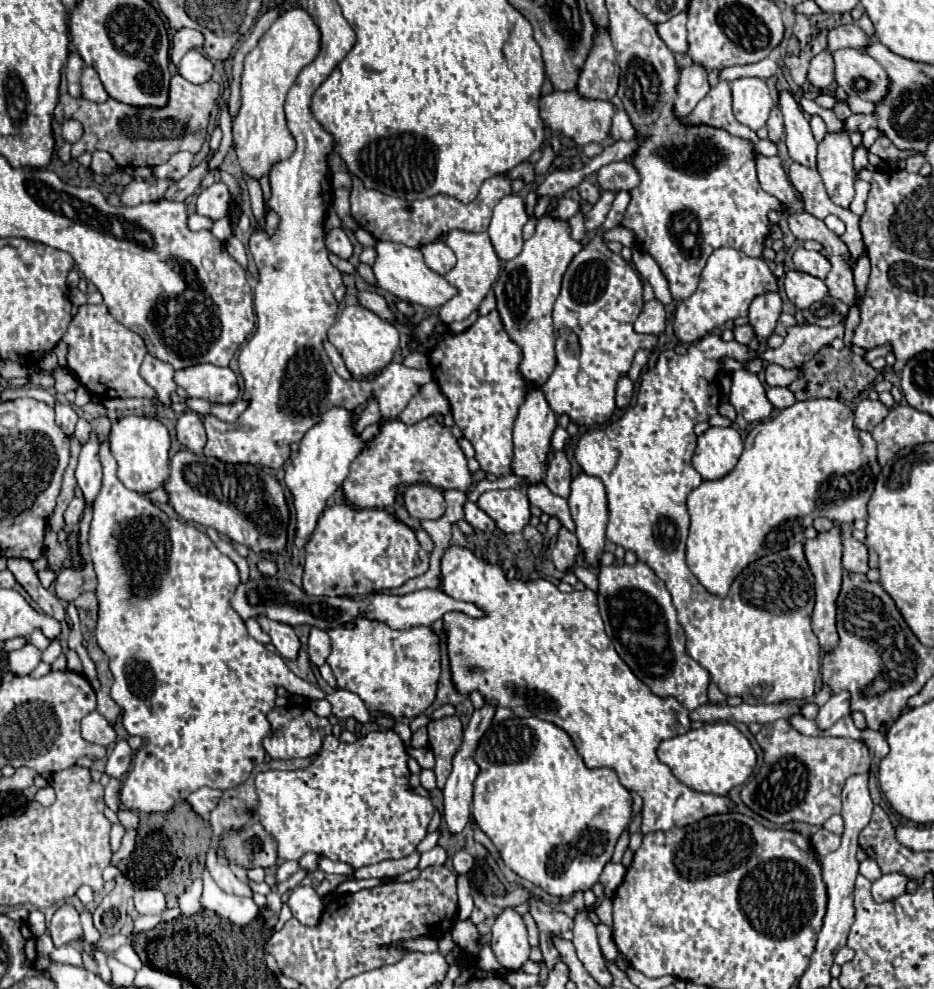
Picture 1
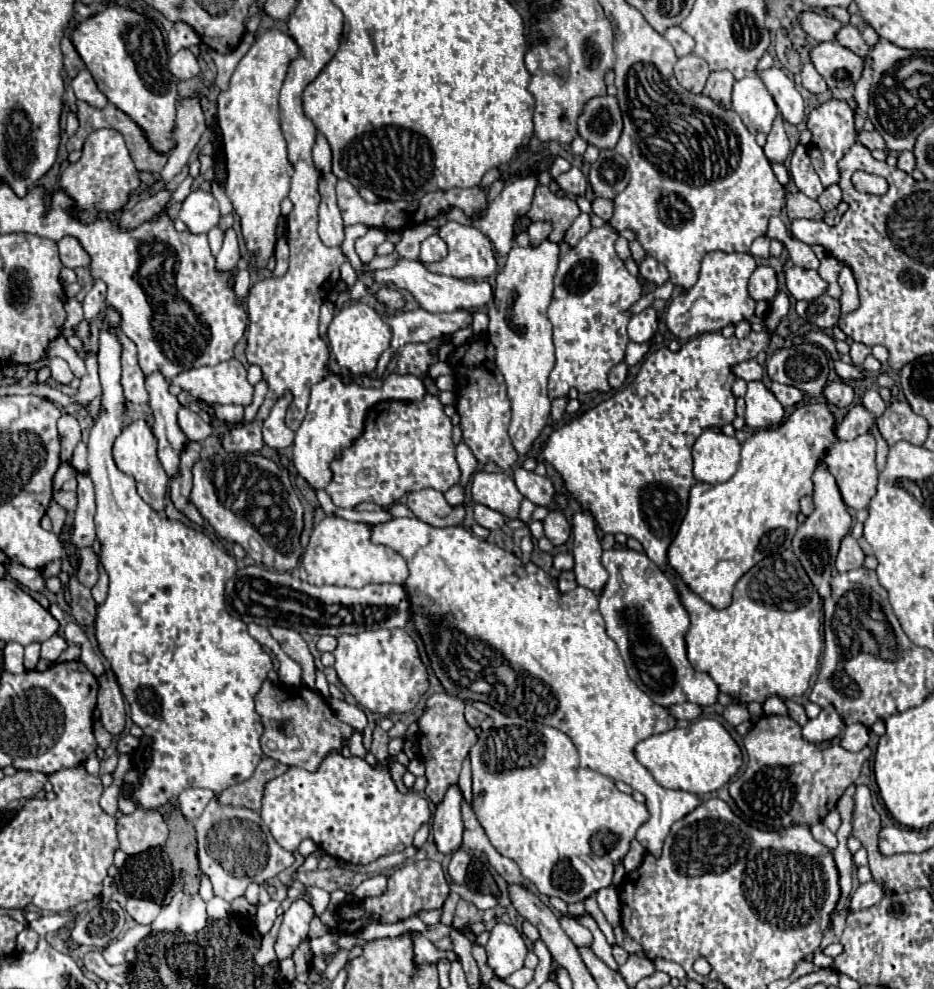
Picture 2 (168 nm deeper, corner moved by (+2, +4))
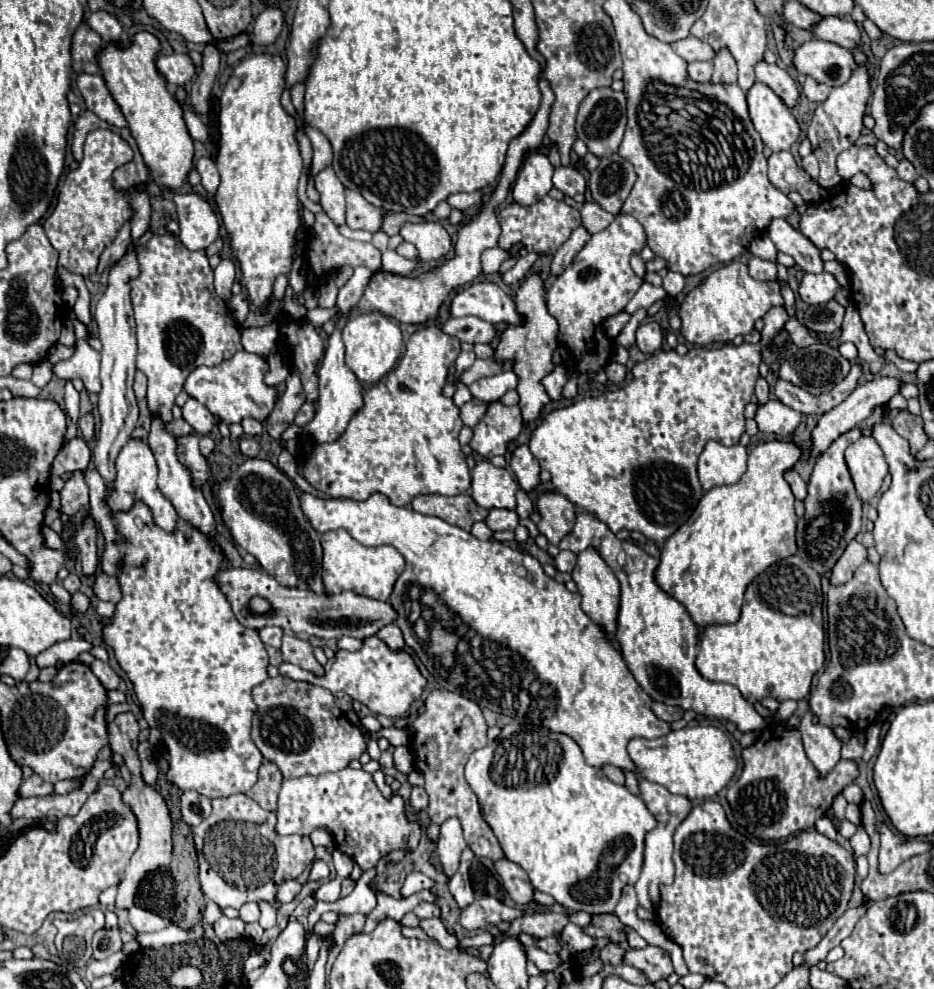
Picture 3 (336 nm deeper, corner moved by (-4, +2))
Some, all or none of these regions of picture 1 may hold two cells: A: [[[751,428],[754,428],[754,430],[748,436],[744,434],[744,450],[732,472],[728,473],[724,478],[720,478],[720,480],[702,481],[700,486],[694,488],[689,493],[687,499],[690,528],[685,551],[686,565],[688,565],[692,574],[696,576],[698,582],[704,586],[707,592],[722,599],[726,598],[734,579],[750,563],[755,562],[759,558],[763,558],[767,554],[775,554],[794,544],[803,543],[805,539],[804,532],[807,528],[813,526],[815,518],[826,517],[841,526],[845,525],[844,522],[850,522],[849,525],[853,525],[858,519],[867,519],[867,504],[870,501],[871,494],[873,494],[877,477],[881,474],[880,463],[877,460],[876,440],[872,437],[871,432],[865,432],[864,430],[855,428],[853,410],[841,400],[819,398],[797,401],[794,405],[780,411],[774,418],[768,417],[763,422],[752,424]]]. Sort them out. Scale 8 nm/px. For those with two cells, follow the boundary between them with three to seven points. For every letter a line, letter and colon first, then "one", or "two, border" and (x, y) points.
A: one

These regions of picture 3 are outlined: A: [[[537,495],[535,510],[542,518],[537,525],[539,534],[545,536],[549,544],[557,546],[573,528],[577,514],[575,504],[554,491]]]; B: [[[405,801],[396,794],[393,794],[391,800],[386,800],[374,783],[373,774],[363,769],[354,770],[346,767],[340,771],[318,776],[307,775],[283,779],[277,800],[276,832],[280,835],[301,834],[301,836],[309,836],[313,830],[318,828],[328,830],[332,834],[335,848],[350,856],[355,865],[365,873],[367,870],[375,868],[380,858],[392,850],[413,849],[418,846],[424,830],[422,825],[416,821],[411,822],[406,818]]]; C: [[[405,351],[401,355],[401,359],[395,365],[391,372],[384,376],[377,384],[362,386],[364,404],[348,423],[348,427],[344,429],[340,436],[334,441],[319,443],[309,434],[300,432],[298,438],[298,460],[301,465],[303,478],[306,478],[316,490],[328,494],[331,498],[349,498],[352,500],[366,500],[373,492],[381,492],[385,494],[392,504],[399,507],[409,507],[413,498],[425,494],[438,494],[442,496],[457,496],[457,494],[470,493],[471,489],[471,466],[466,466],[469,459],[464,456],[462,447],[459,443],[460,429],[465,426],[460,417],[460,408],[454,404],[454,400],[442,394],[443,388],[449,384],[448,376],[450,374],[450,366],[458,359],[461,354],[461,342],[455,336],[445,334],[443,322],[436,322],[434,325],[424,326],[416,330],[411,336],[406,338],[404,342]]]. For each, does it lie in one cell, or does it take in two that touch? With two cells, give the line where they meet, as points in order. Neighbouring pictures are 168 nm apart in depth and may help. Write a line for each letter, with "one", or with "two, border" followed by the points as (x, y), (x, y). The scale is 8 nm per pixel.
A: one
B: one
C: one

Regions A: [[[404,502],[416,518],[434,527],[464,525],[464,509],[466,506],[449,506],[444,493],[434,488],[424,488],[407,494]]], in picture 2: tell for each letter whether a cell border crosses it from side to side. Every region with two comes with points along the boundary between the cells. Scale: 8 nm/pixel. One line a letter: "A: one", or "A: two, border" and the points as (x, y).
A: one

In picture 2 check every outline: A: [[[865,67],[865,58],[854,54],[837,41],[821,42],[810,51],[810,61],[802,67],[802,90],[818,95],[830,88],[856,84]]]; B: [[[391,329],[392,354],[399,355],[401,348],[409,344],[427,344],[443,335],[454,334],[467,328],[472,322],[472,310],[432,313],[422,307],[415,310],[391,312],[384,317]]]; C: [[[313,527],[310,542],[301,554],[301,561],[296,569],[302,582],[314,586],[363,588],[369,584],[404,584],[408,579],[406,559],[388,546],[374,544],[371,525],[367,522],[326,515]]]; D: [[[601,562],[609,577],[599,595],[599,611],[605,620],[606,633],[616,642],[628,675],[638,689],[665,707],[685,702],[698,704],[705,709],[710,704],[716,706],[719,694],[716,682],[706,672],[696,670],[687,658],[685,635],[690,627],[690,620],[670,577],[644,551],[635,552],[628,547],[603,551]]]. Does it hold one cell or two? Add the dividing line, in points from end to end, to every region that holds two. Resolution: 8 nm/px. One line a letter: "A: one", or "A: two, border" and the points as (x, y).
A: two, border (811, 60), (811, 63), (823, 77), (829, 88)
B: one
C: one
D: one

